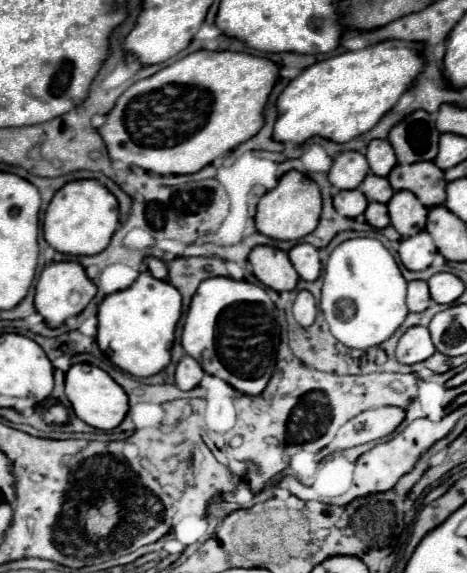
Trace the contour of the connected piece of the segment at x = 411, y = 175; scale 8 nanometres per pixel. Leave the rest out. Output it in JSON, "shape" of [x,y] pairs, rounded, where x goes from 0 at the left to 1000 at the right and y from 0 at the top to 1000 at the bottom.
{"shape":[[[882,284],[882,288],[848,288],[831,316],[844,333],[882,333],[908,361],[951,358],[955,351],[955,316],[951,302],[925,284]]]}

